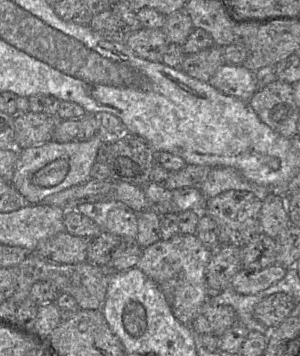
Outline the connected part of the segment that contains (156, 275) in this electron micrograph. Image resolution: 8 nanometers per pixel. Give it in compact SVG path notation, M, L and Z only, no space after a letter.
M178 233L169 240L159 240L142 249L142 256L136 267L152 279L164 293L174 317L184 325L191 325L200 308L208 299L206 283L206 267L210 258L210 250L207 249L196 234Z

